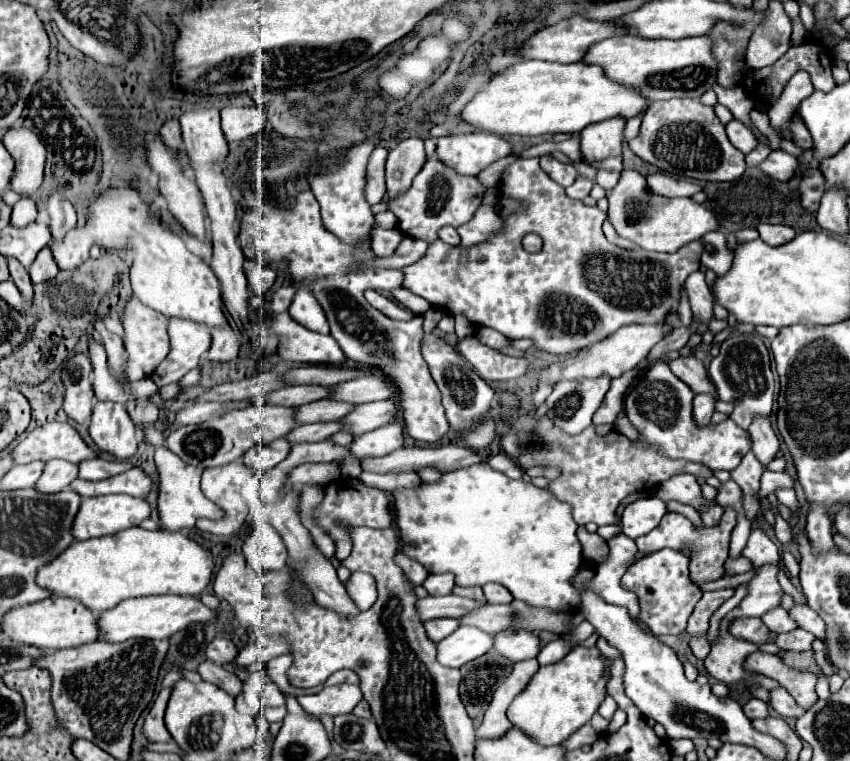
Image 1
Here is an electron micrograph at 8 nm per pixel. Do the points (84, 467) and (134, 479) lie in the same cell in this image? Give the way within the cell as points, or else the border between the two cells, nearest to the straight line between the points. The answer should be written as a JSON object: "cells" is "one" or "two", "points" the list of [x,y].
{"cells":"two","points":[[78,477],[80,479],[88,481],[101,481],[106,480],[107,478],[112,478],[114,475],[119,475],[123,472],[136,468]]}

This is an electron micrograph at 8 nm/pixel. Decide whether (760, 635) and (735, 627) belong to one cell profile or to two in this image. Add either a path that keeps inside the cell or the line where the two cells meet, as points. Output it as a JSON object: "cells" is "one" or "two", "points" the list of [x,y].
{"cells":"one","points":[[759,636]]}

